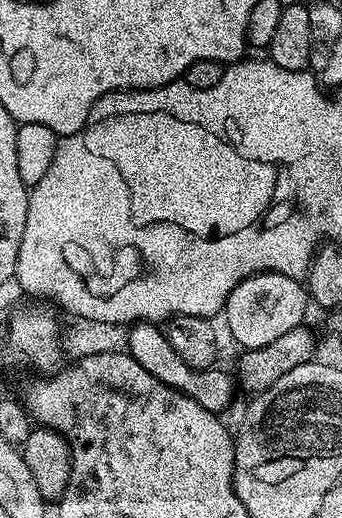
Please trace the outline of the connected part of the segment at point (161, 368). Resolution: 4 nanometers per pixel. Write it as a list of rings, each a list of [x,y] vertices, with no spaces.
[[[137,322],[127,332],[126,353],[131,354],[133,360],[137,360],[137,364],[141,364],[141,368],[145,368],[145,372],[149,372],[149,376],[157,376],[157,380],[161,380],[161,384],[197,400],[197,404],[201,404],[201,408],[214,414],[222,415],[223,410],[230,408],[231,389],[235,390],[237,386],[236,379],[230,373],[227,375],[225,371],[219,370],[220,368],[210,370],[189,368],[189,364],[185,364],[185,360],[181,360],[181,356],[177,356],[177,348],[173,348],[173,344],[166,336],[161,336],[158,325],[150,322]]]

